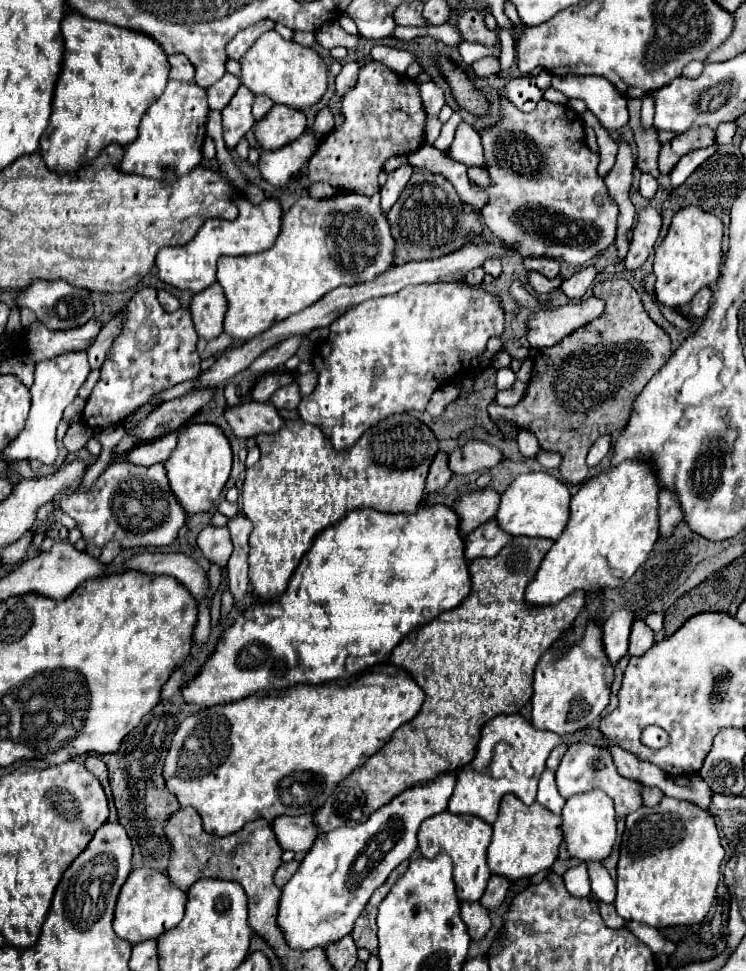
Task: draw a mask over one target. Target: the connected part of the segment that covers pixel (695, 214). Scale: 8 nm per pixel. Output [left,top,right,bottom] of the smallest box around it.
[653,206,723,308]

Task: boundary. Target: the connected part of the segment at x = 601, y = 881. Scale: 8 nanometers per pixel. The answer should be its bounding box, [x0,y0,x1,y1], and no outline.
[587,864,615,904]

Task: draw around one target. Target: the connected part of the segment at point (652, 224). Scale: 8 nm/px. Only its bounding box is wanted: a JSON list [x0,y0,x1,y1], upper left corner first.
[625,206,661,270]

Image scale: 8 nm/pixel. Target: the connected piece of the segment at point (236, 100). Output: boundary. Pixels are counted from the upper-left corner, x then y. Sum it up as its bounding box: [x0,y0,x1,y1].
[221,84,255,150]

